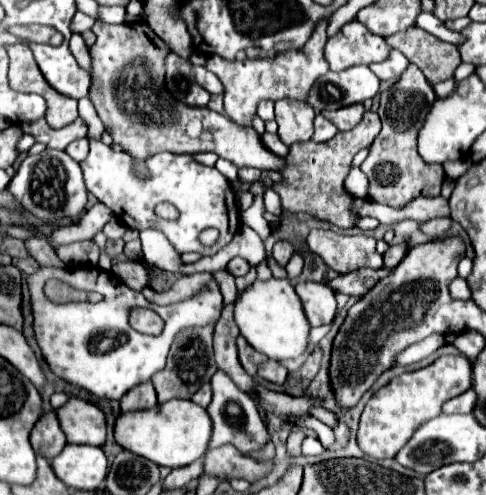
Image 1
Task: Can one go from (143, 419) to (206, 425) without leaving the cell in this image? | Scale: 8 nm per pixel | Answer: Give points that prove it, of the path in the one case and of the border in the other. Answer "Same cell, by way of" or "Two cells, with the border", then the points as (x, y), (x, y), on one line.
Same cell, by way of (175, 424)

